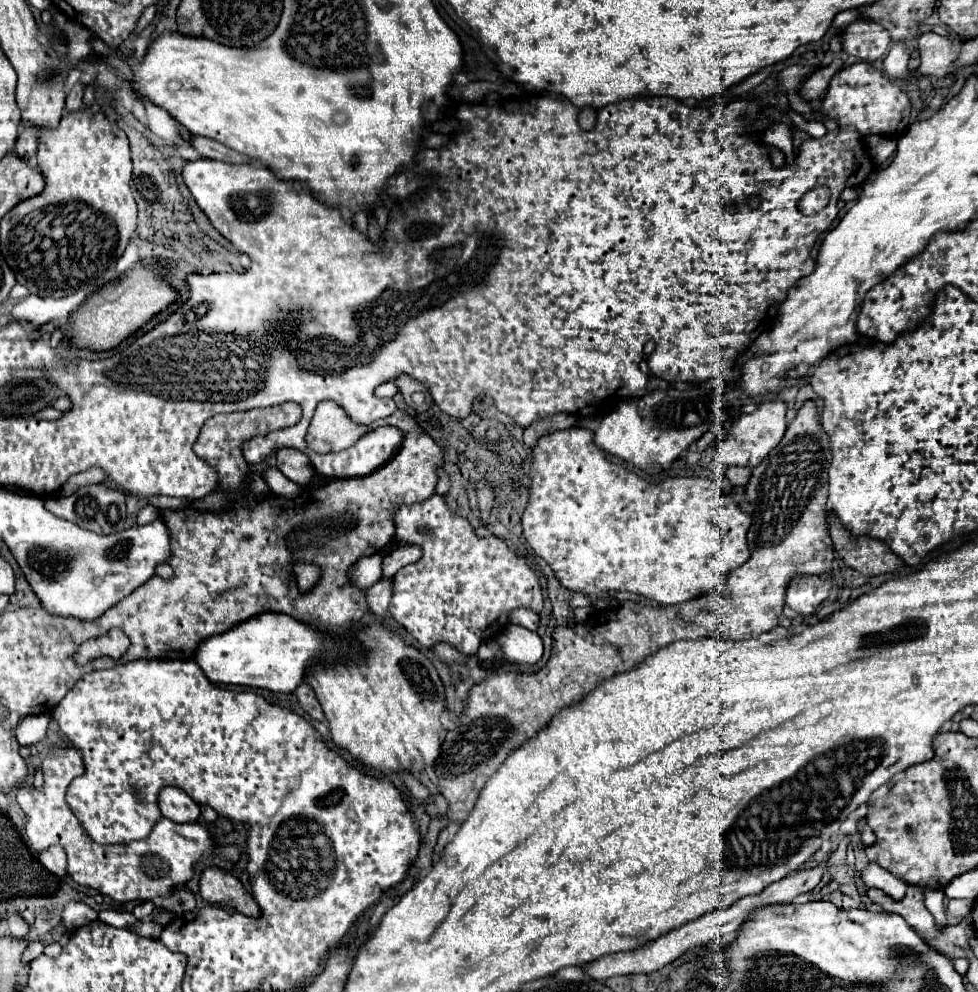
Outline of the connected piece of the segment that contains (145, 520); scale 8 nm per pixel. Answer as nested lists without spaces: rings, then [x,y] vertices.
[[[146,505],[146,507],[142,507],[142,509],[138,511],[136,521],[138,521],[138,525],[148,525],[148,523],[156,521],[158,517],[160,517],[158,509],[156,509],[156,507],[152,507],[152,505]]]

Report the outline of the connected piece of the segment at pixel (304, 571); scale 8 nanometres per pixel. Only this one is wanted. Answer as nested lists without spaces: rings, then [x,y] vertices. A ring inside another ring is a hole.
[[[296,561],[294,563],[294,573],[296,573],[296,581],[302,593],[310,591],[318,581],[320,581],[320,567],[314,563],[306,563],[306,561]]]

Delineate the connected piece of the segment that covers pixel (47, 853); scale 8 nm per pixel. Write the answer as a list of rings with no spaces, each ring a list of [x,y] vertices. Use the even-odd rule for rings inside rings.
[[[60,845],[48,847],[40,853],[40,863],[54,873],[56,877],[64,877],[66,875],[66,851]]]

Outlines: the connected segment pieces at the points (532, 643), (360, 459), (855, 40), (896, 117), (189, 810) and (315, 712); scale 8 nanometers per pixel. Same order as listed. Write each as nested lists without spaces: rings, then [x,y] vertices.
[[[508,625],[498,637],[502,655],[512,665],[536,665],[542,657],[542,639],[538,633],[520,625]]]
[[[383,426],[376,428],[376,431],[370,431],[368,435],[364,435],[359,439],[354,447],[344,449],[340,453],[328,453],[328,455],[320,455],[320,453],[310,453],[310,461],[316,467],[318,473],[330,477],[330,479],[338,479],[338,477],[366,477],[370,473],[374,473],[378,467],[382,467],[394,453],[394,449],[398,449],[402,443],[402,435],[396,427]]]
[[[858,19],[842,31],[842,49],[854,57],[868,57],[868,61],[880,59],[890,45],[890,33],[868,19]]]
[[[854,63],[838,71],[828,87],[824,97],[822,111],[834,119],[840,127],[852,125],[862,135],[882,135],[882,137],[902,137],[910,125],[910,97],[882,71],[870,63]]]
[[[164,787],[158,793],[158,807],[160,813],[174,823],[192,823],[200,815],[200,807],[176,787]]]
[[[302,683],[302,685],[296,687],[294,693],[296,693],[296,697],[298,697],[302,709],[304,709],[312,719],[316,719],[316,721],[324,721],[324,719],[326,719],[324,713],[322,713],[322,707],[320,707],[316,695],[314,695],[314,691],[310,689],[310,685]]]

